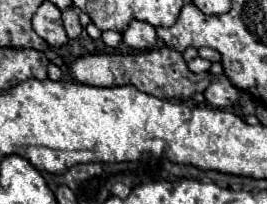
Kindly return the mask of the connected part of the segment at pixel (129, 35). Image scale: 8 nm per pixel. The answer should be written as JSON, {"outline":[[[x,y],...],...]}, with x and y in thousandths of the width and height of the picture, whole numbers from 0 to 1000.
{"outline":[[[498,93],[483,113],[483,132],[461,152],[461,201],[491,230],[491,240],[566,240],[588,211],[588,172],[581,172],[581,132],[551,123],[543,103],[513,103]]]}

